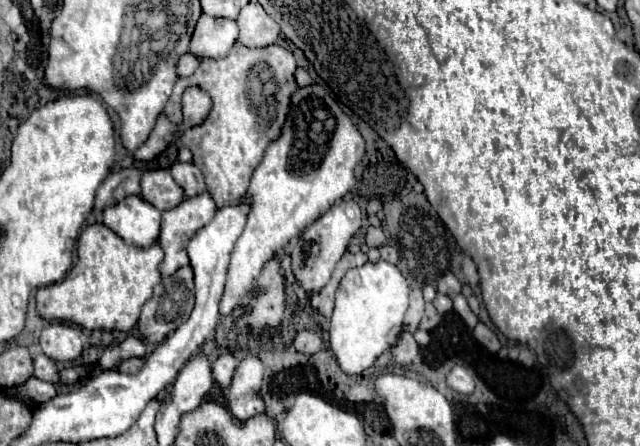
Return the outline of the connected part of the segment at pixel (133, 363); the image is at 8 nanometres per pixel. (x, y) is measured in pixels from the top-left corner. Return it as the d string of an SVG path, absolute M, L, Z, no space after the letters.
M129 358L129 360L123 360L117 370L119 372L127 372L127 374L135 374L139 368L143 366L143 360L141 358Z

